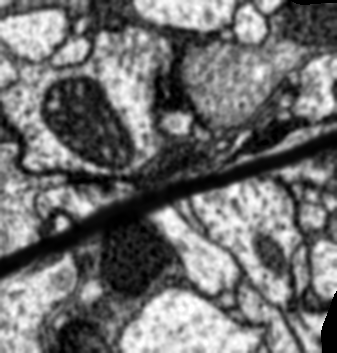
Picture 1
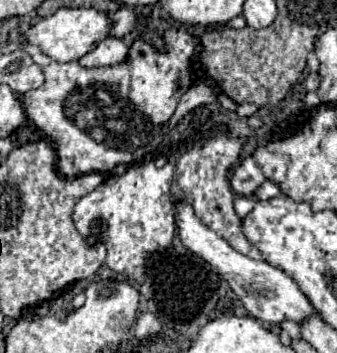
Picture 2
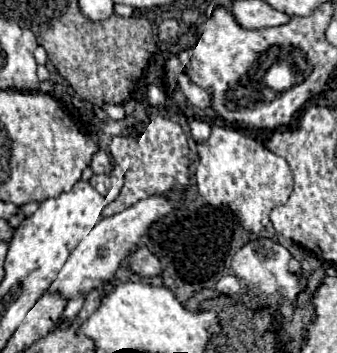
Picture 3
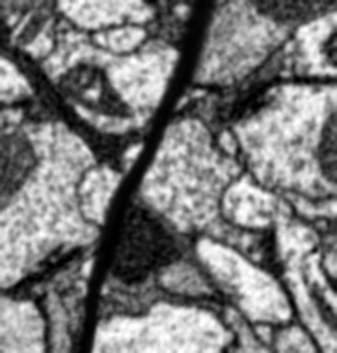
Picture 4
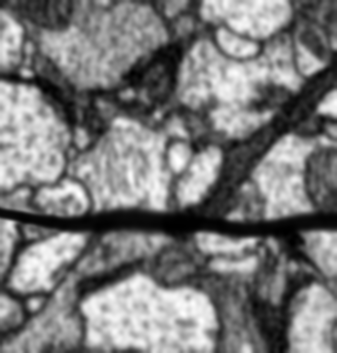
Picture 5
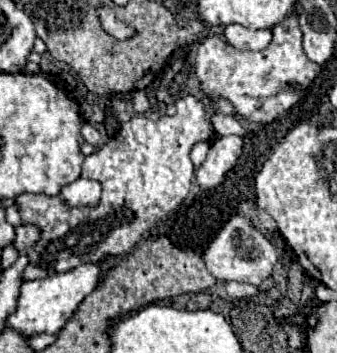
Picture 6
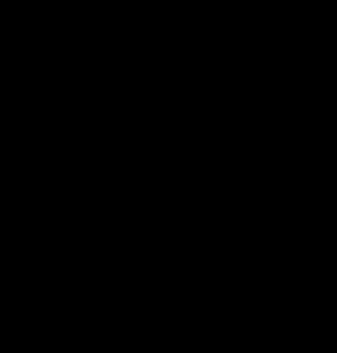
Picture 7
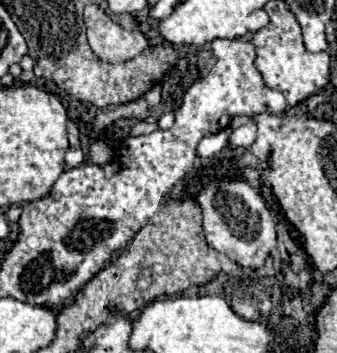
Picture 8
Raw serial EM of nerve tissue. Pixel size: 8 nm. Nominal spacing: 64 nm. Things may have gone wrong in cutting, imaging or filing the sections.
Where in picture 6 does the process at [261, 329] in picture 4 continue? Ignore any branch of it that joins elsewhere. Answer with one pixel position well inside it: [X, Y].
[40, 342]

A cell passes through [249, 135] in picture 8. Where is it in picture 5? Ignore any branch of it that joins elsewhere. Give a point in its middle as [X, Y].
[196, 186]

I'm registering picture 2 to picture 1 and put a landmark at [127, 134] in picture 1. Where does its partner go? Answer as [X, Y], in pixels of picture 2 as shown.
[158, 114]

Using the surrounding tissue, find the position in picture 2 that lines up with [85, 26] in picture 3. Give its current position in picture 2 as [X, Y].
[266, 36]

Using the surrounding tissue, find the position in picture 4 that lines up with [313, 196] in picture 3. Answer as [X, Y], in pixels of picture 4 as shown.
[49, 202]

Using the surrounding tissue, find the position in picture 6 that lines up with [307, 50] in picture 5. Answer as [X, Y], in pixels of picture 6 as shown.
[320, 34]

